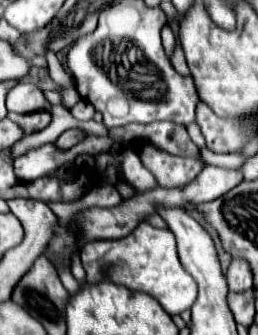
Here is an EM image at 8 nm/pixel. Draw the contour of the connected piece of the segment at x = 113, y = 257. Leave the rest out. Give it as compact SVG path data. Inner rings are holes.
M141 222L131 234L119 240L85 242L81 246L81 264L87 272L87 284L97 284L103 274L103 278L109 278L119 286L151 294L171 316L189 310L197 298L197 284L177 258L175 236L169 230L159 230L147 222Z

